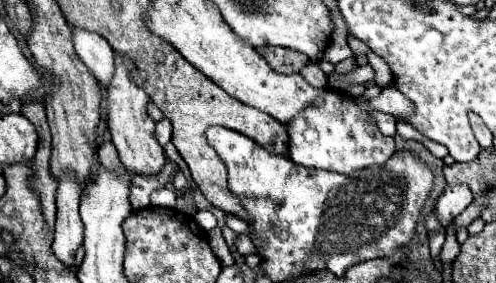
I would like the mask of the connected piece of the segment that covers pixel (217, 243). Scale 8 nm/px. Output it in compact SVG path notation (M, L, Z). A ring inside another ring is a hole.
M219 227L208 232L208 242L222 266L231 266L235 264L235 259L222 235L222 230Z

